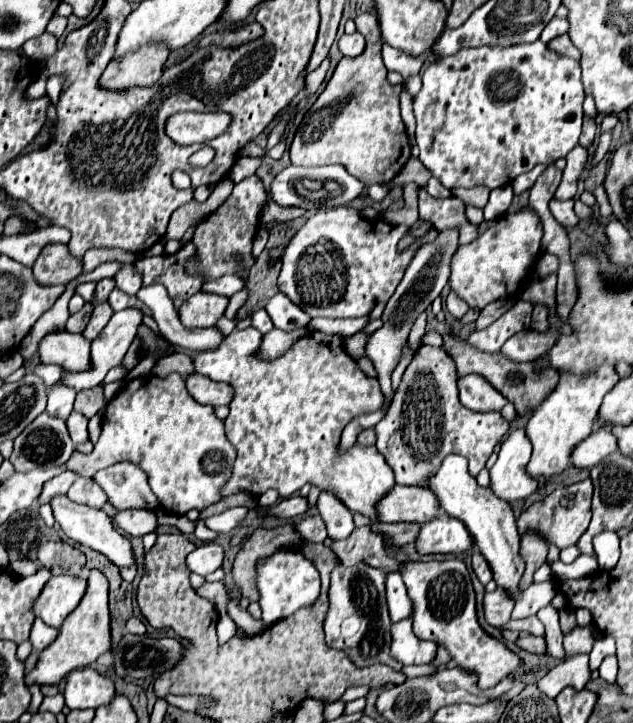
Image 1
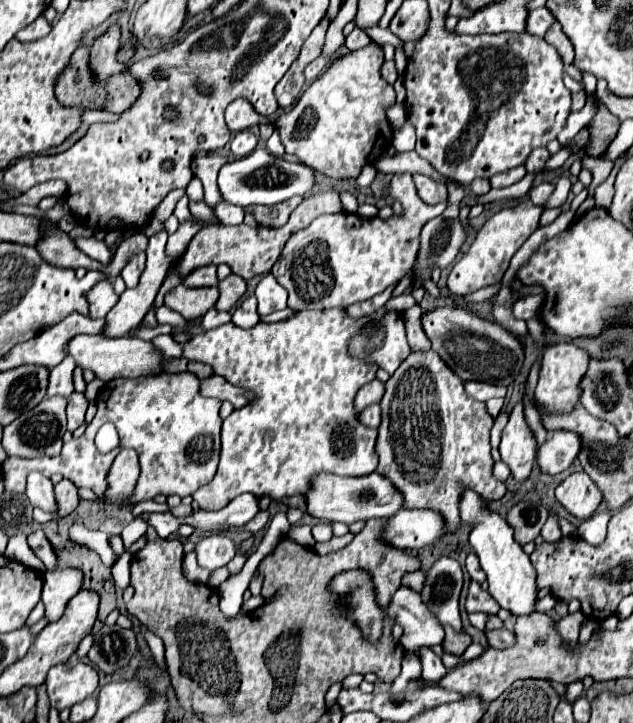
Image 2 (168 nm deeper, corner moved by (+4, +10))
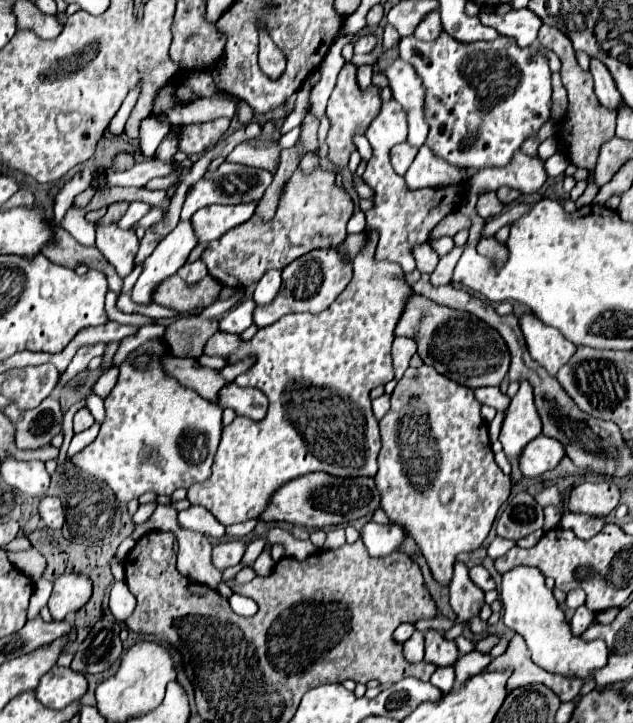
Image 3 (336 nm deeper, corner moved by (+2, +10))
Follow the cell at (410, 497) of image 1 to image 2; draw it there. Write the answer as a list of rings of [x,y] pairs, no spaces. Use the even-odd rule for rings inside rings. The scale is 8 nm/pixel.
[[[325,472],[315,474],[311,478],[311,488],[305,492],[305,502],[309,516],[343,524],[369,518],[389,518],[401,510],[401,494],[397,494],[397,490],[393,490],[393,486],[389,486],[389,482],[385,482],[377,472],[359,478],[341,478]]]

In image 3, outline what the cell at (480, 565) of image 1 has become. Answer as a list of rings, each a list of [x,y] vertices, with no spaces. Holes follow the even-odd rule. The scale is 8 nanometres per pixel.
[[[479,564],[479,566],[473,566],[473,568],[469,570],[469,578],[471,578],[483,592],[495,588],[495,580],[493,580],[491,574],[487,572],[487,568],[481,566],[481,564]]]

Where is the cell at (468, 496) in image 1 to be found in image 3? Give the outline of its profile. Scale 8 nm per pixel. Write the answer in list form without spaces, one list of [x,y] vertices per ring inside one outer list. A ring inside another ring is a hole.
[[[515,566],[501,574],[501,602],[503,602],[503,622],[517,634],[521,634],[529,646],[531,658],[535,664],[543,666],[549,672],[559,672],[563,676],[579,676],[585,680],[581,694],[587,694],[595,688],[591,672],[605,666],[607,646],[603,640],[583,642],[579,636],[573,636],[565,614],[553,598],[551,590],[545,586],[545,576],[535,566]]]

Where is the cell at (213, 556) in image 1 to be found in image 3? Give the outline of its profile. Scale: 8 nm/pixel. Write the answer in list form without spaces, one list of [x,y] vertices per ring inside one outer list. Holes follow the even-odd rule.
[[[241,540],[221,542],[213,546],[213,566],[219,570],[225,570],[229,566],[237,566],[241,562],[241,556],[245,552],[245,544]]]

